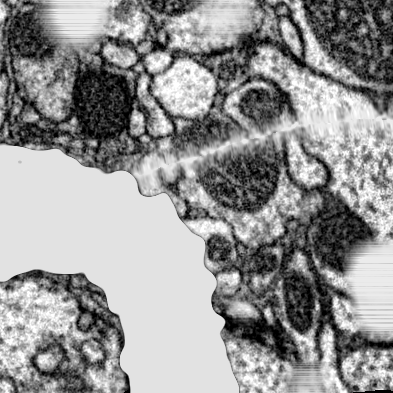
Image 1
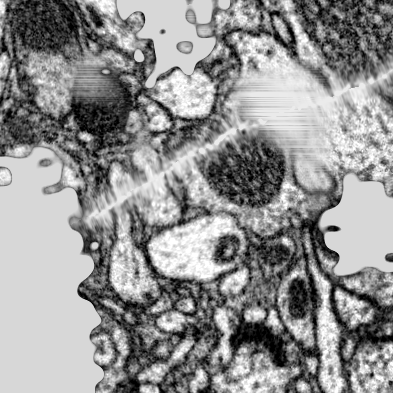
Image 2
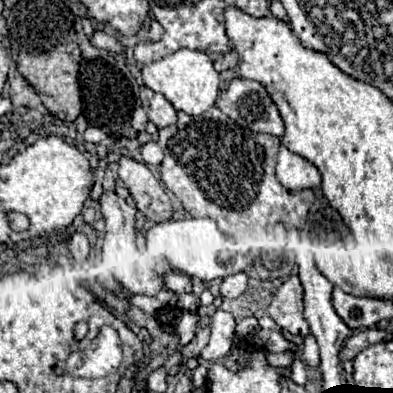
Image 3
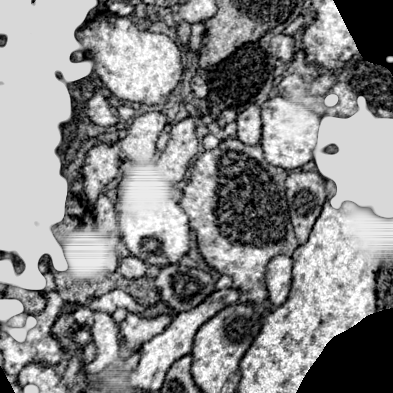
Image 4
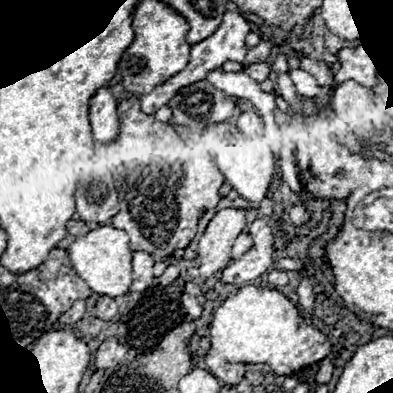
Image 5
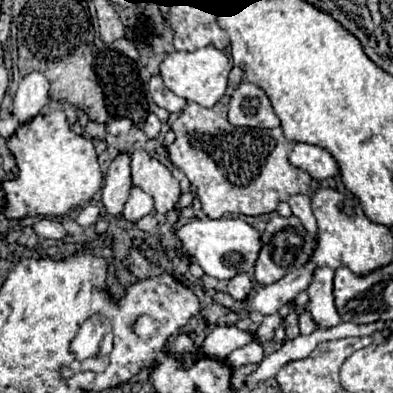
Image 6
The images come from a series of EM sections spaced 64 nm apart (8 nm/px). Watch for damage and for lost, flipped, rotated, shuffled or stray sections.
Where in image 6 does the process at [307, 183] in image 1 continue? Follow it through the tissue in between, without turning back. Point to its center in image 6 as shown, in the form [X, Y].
[318, 162]

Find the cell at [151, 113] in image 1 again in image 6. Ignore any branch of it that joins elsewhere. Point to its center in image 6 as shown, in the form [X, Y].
[164, 97]

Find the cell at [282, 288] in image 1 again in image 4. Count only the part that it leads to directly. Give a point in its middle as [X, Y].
[134, 330]

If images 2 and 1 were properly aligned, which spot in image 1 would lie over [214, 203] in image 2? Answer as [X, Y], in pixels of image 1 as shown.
[210, 206]

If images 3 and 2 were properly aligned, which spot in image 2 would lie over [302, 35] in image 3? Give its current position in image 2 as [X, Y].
[300, 43]

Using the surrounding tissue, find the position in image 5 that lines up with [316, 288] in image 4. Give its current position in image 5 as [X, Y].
[64, 110]

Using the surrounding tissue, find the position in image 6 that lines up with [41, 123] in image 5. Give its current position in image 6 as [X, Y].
[331, 101]

